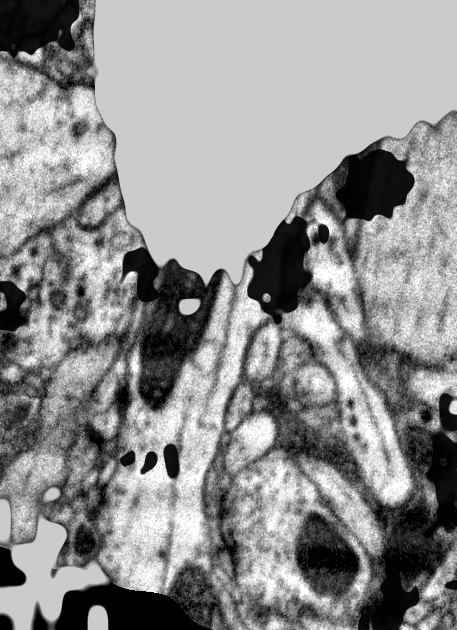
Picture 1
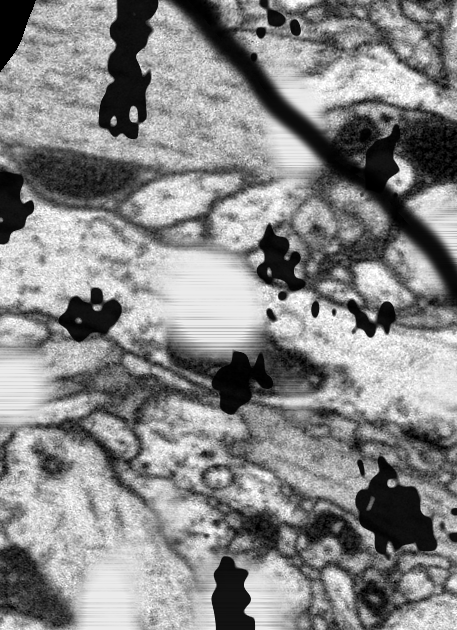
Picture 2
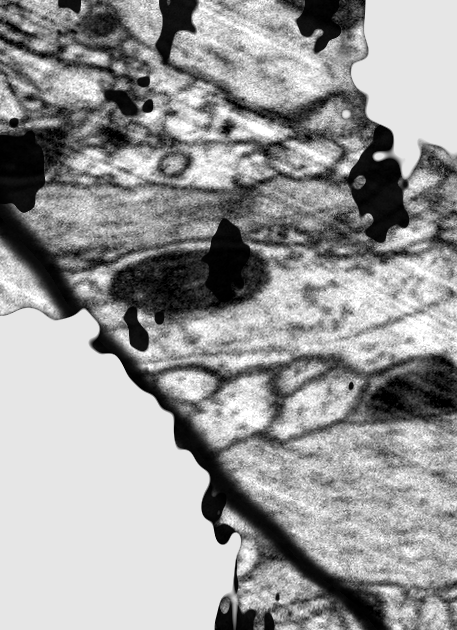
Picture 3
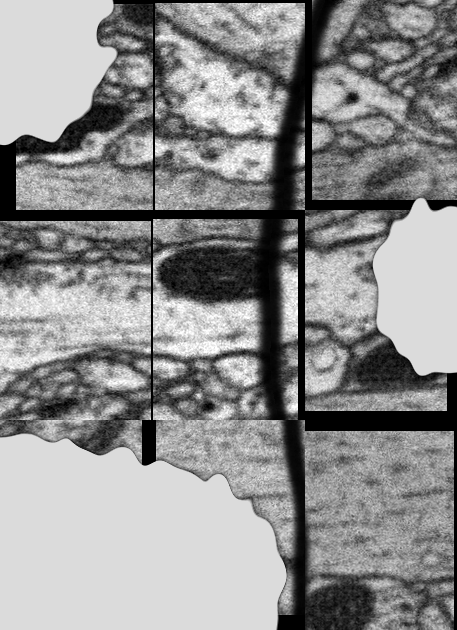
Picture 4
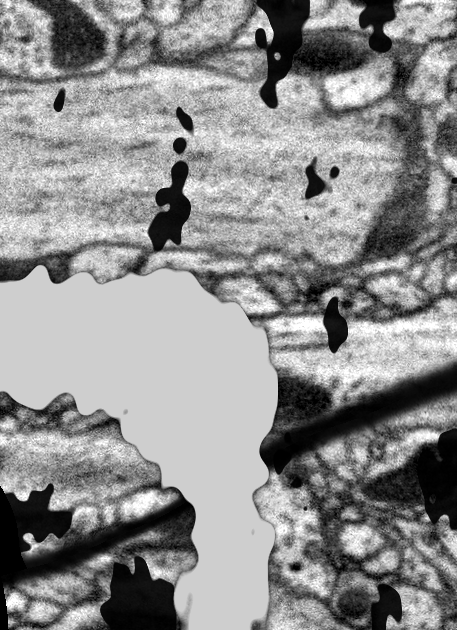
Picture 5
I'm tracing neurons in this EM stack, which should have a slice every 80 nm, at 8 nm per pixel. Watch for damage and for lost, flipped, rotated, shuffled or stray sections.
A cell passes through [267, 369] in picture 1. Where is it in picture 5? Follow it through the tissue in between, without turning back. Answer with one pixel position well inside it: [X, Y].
[242, 295]

